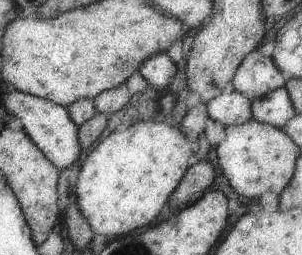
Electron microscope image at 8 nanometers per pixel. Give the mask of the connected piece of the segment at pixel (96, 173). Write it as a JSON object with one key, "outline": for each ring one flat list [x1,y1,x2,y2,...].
{"outline":[[160,118,138,120,122,131,113,131,92,149,79,167,75,181,75,206,93,234,102,234,108,239,125,236,150,223,161,211,165,199,188,169,186,161,193,152,194,148,184,135,175,127,162,123]]}

